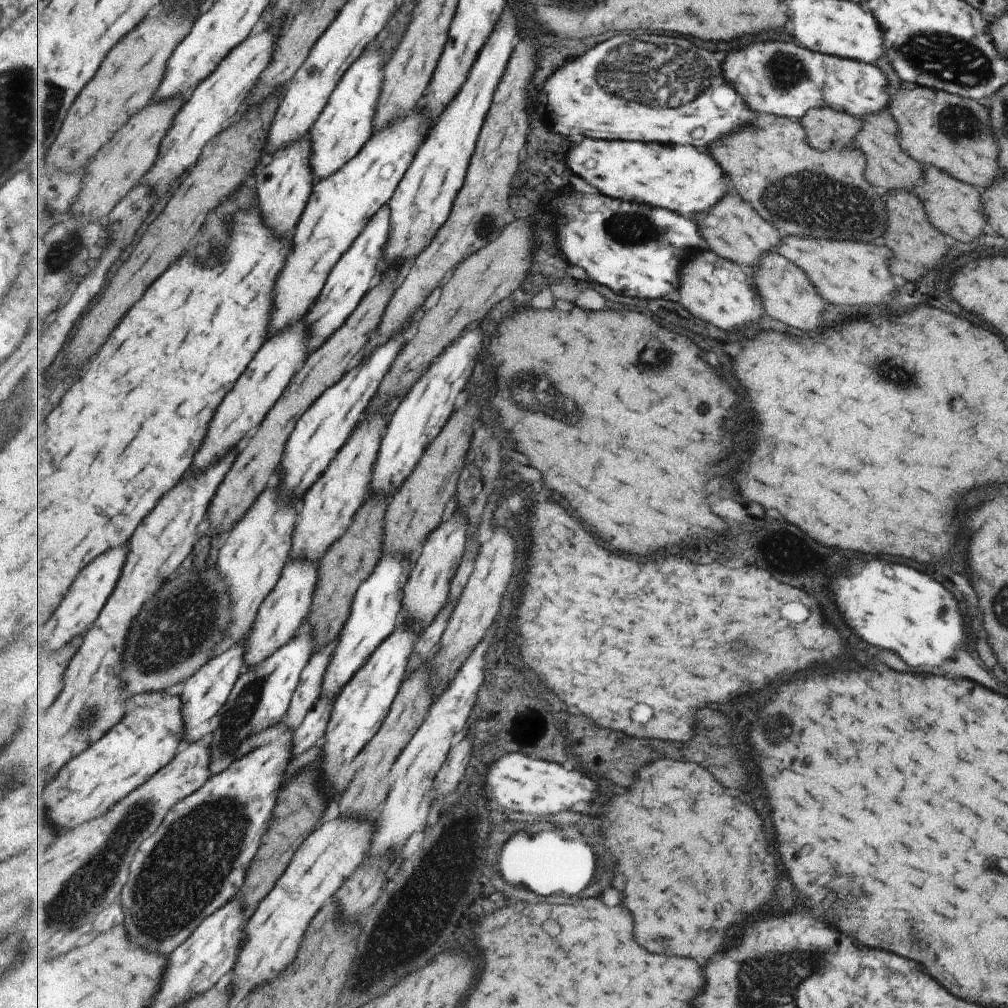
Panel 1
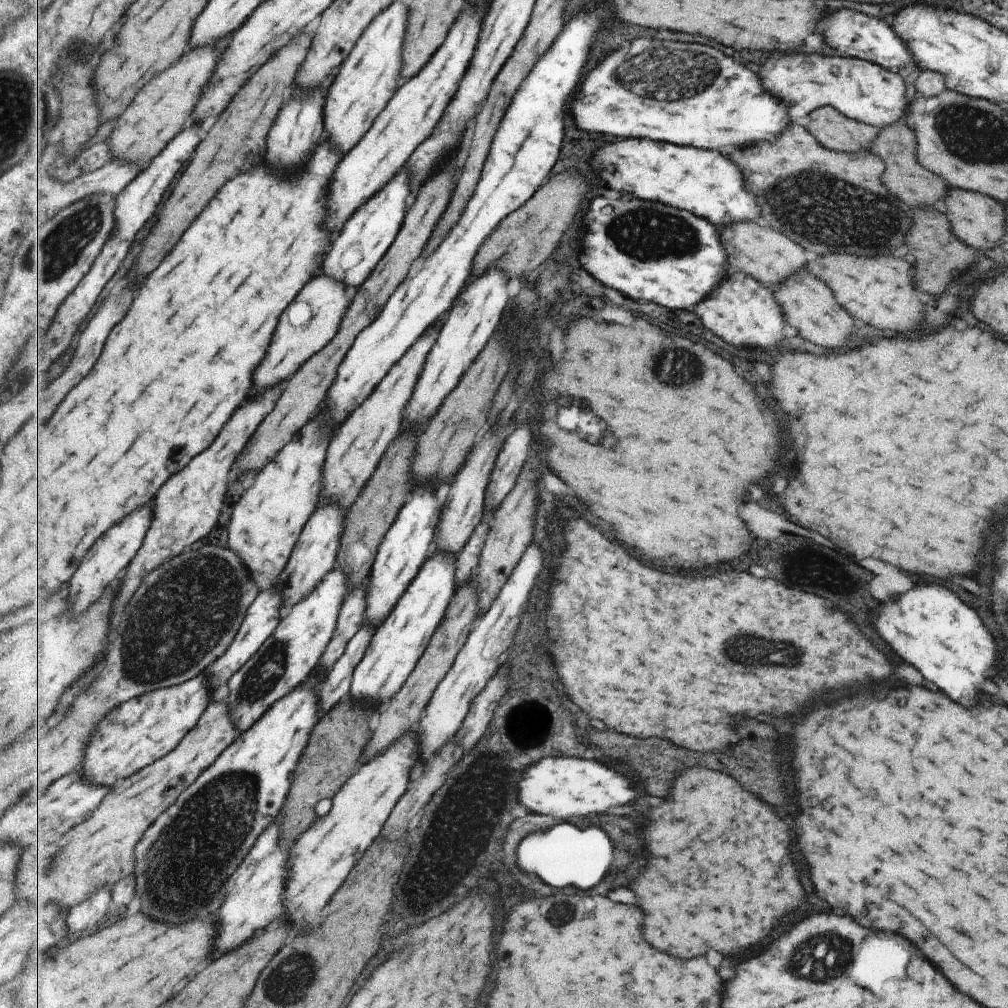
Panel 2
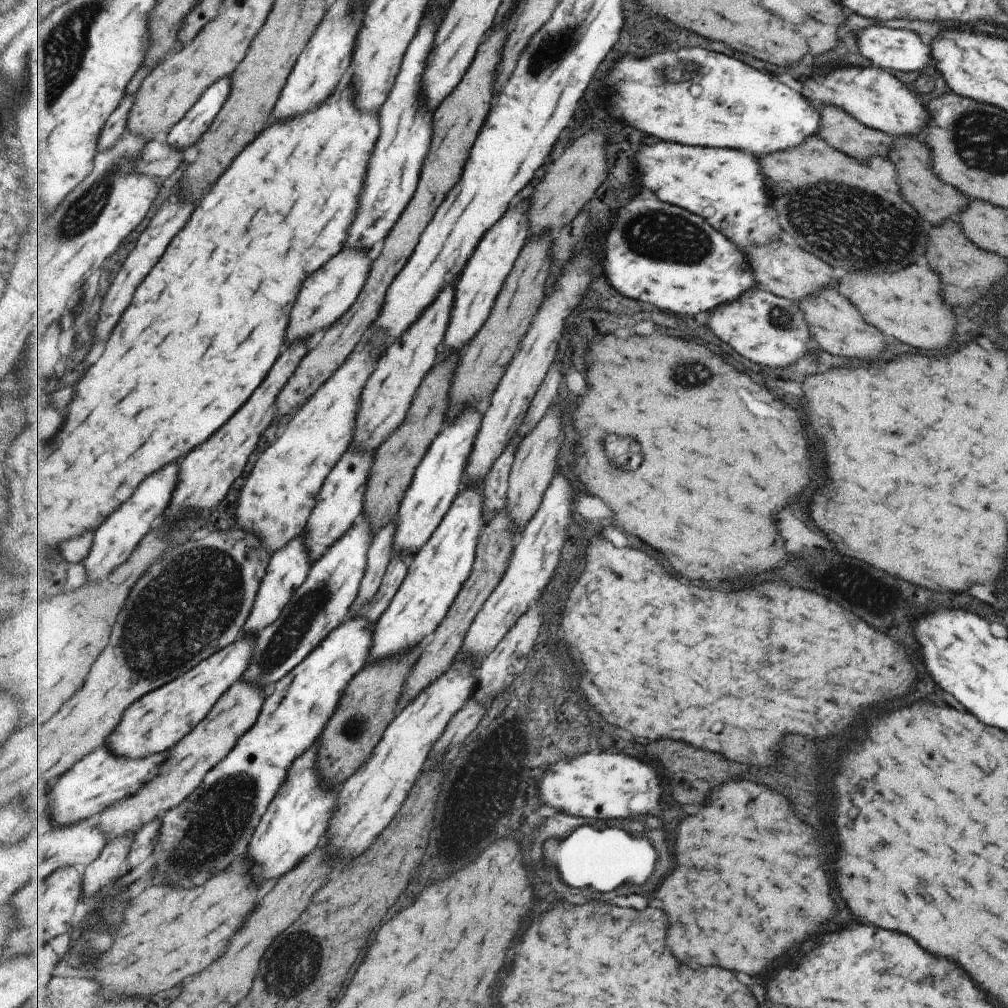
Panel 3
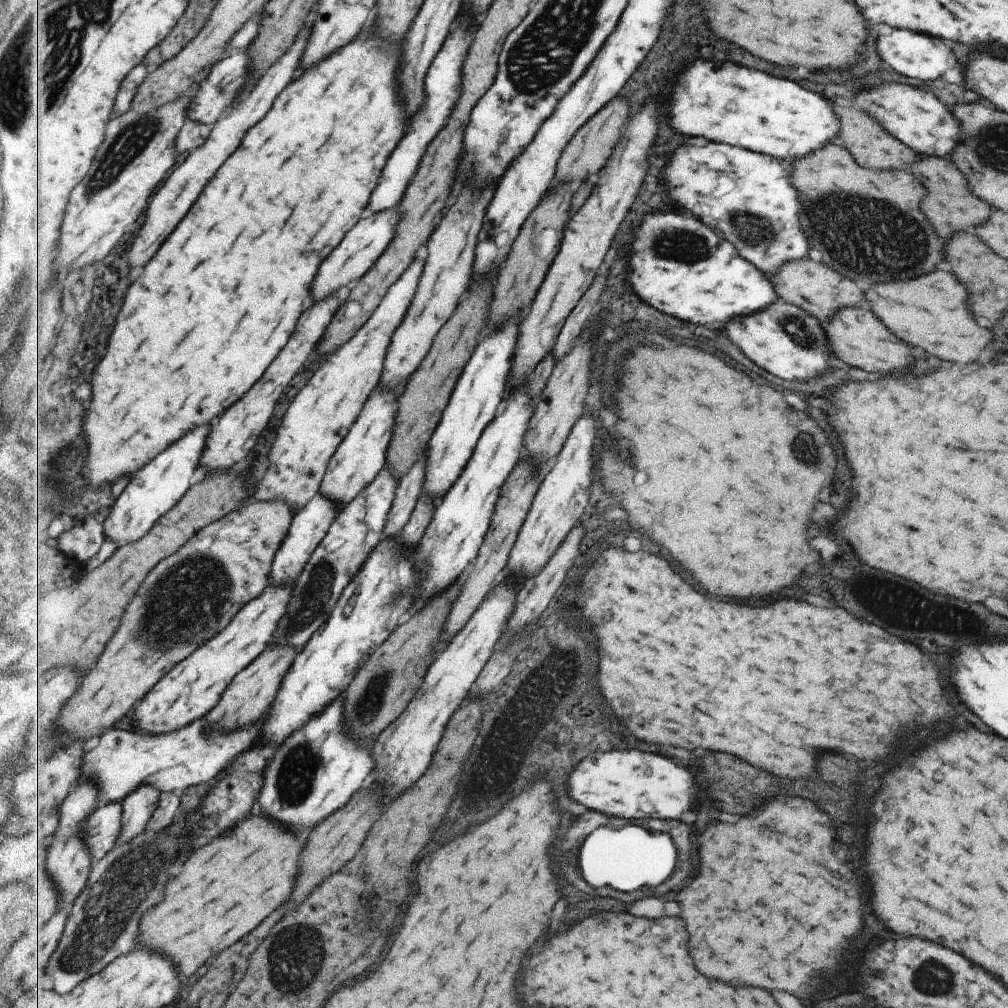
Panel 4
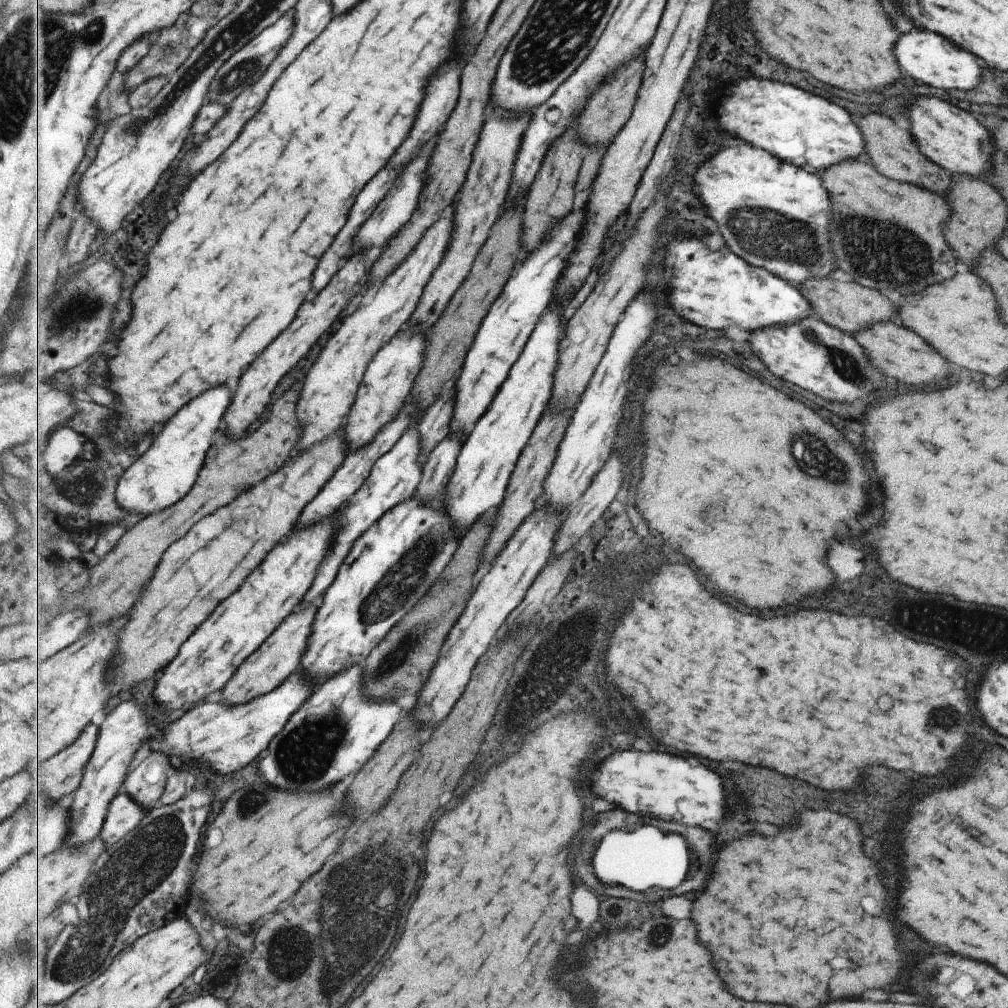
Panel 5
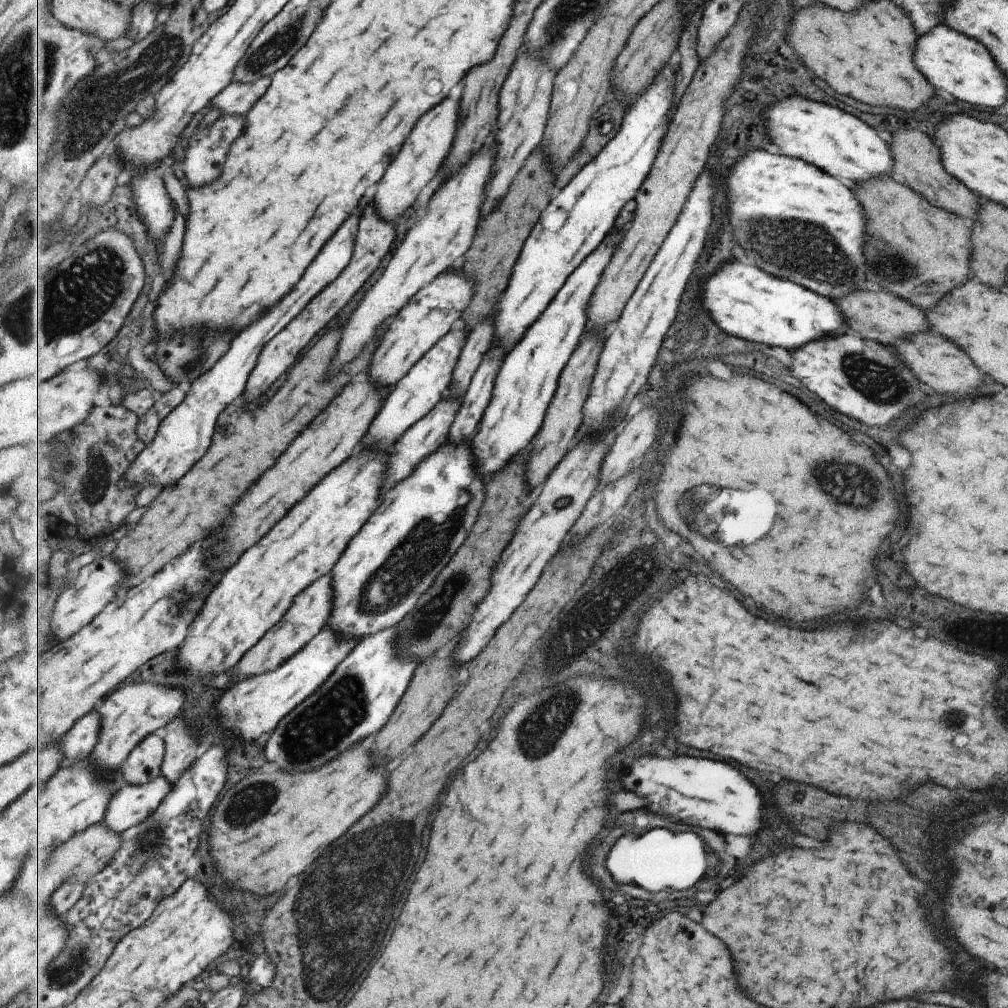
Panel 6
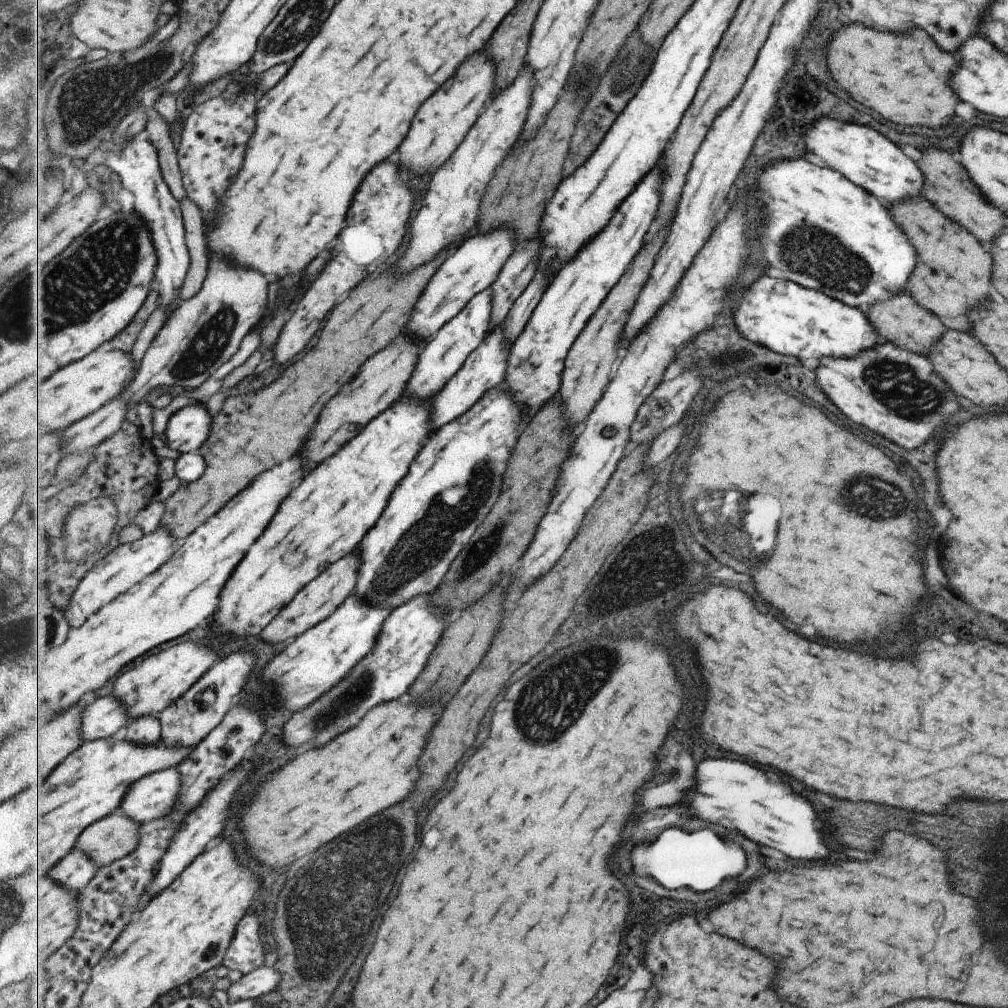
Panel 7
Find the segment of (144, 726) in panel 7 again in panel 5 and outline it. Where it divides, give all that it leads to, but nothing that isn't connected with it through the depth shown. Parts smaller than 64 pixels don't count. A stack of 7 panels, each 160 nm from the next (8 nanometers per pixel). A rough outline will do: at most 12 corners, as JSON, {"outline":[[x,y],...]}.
{"outline":[[151,752],[129,773],[124,788],[149,810],[157,808],[174,769]]}

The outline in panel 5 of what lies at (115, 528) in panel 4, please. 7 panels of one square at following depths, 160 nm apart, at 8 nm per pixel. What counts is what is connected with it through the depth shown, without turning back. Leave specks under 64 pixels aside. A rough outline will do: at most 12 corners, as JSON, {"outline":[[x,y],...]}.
{"outline":[[229,384],[185,406],[120,478],[145,518],[177,504],[206,464]]}

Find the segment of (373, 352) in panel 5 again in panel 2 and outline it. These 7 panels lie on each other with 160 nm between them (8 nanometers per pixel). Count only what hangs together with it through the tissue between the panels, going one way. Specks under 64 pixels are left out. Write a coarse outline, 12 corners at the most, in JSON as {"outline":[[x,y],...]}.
{"outline":[[314,416],[235,506],[227,542],[260,593],[318,509]]}

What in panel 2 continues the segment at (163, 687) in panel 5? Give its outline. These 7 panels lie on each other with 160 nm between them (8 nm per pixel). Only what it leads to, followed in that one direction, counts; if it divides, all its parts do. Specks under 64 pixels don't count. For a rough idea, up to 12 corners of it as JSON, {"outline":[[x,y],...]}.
{"outline":[[203,674],[121,702],[81,778],[111,789],[166,757],[210,702]]}

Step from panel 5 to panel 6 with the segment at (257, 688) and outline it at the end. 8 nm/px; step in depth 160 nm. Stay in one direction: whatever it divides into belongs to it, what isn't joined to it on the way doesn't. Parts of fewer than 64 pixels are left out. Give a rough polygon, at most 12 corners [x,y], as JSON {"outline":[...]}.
{"outline":[[334,578],[317,580],[233,668],[270,673],[327,626]]}

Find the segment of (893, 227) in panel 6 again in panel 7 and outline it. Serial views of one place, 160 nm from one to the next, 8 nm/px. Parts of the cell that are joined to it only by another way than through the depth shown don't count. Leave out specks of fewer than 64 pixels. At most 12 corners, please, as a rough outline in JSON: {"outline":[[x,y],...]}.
{"outline":[[923,196],[887,212],[917,254],[901,290],[968,332],[989,300],[985,246]]}

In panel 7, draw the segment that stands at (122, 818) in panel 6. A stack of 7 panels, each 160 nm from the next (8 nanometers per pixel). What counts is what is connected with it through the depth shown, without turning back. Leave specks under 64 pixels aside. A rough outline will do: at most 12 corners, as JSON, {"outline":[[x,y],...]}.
{"outline":[[171,767],[127,789],[122,812],[141,825],[176,809],[182,774]]}

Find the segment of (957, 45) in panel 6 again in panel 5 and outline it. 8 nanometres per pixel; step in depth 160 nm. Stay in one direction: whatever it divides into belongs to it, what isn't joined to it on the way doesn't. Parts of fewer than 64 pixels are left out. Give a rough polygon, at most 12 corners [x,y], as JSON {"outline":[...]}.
{"outline":[[928,30],[900,34],[893,56],[935,88],[967,90],[975,56]]}

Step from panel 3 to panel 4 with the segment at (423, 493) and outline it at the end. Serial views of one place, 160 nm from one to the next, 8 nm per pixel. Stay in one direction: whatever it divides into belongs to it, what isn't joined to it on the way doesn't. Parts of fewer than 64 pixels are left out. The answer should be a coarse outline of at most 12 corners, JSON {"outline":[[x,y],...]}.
{"outline":[[519,318],[475,350],[429,442],[423,493],[445,498],[511,378]]}

